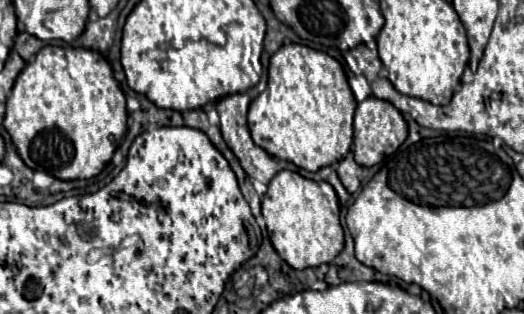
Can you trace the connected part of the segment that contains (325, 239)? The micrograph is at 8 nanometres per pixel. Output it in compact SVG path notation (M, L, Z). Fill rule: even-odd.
M281 170L269 182L261 212L277 254L295 270L329 264L343 250L343 228L339 222L339 200L329 182L303 178L299 172Z

